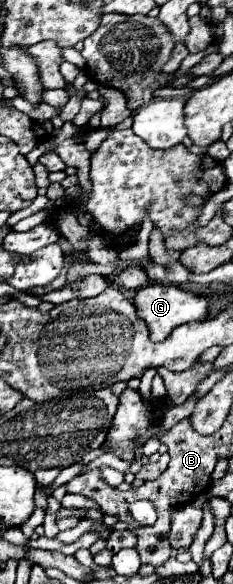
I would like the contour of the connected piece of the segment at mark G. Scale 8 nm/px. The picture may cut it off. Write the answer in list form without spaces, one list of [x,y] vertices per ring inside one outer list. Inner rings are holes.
[[[147,284],[137,292],[133,298],[133,304],[137,308],[137,316],[147,324],[151,340],[161,342],[171,334],[173,328],[187,324],[187,322],[201,322],[209,316],[207,312],[207,298],[195,296],[193,292],[181,290],[177,286],[165,286],[165,284]]]

